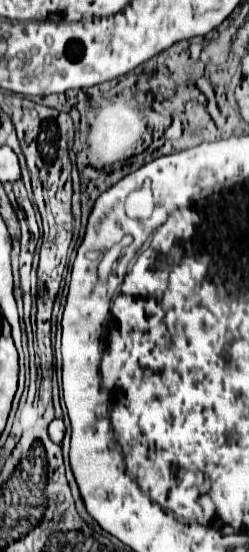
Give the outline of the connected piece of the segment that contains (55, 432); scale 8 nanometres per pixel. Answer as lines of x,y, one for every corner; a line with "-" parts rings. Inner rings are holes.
55,418
55,420
49,424
49,438
51,438
55,444
61,444
61,442
63,442
63,436
65,436
65,424
63,424
63,420

